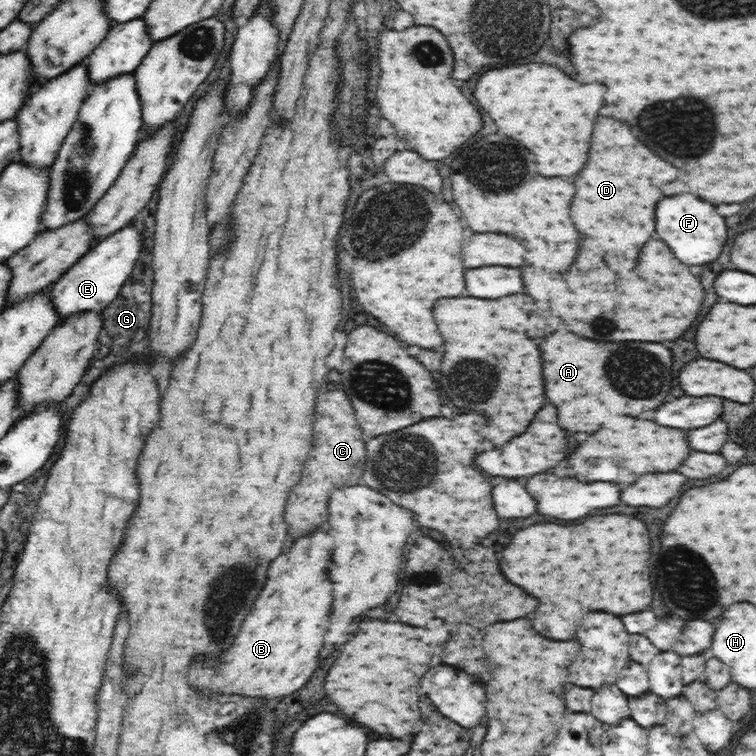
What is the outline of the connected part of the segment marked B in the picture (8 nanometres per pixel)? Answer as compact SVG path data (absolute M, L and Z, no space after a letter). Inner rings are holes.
M318 530L310 536L298 538L288 554L278 556L268 570L268 582L262 588L262 594L256 598L252 612L242 622L242 634L234 638L234 644L226 650L226 654L218 656L218 666L210 666L206 656L196 656L186 678L190 686L198 688L206 696L218 696L218 694L238 694L238 696L252 696L252 698L282 698L298 688L302 688L314 668L318 666L318 654L324 644L324 634L328 626L328 614L332 608L332 584L328 582L326 568L330 566L330 552L334 541L324 530Z

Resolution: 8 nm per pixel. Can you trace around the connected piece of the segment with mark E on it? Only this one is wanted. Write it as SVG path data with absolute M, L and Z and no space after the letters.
M131 222L118 233L96 242L74 266L70 266L62 278L49 288L50 301L60 321L82 312L101 312L102 308L107 308L128 280L143 244L144 237L140 229Z

